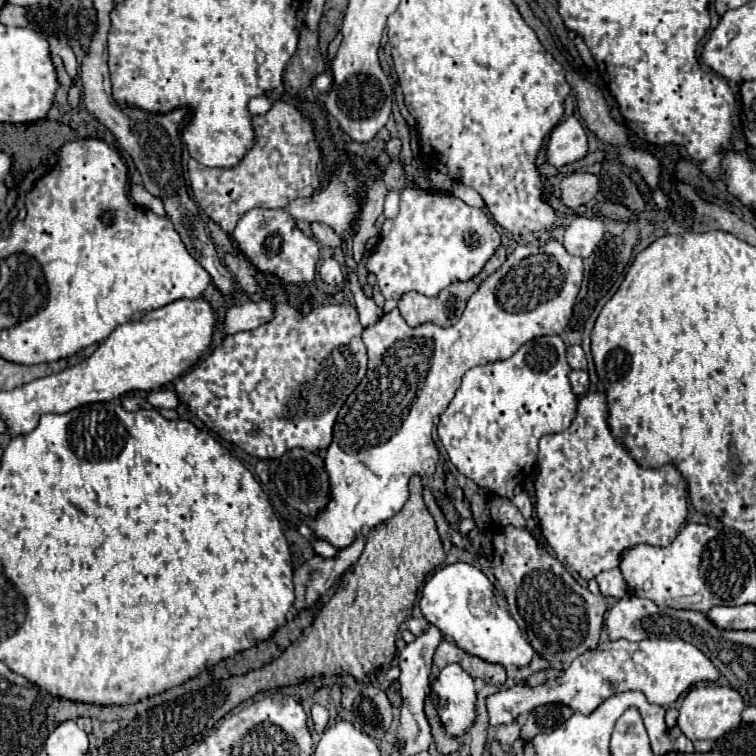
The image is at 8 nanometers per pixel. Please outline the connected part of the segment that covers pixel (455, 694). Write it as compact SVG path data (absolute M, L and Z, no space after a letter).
M460 664L442 668L432 694L438 698L438 716L452 738L462 736L476 720L476 690L474 680Z

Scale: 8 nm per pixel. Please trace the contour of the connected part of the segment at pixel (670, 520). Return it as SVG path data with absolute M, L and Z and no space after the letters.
M594 392L584 394L578 400L576 418L570 428L558 434L546 434L540 438L538 452L538 478L536 478L536 514L540 520L540 530L546 542L552 546L556 560L564 566L576 570L584 580L598 576L604 570L612 570L620 562L620 554L636 544L668 546L676 538L680 526L688 514L686 500L686 480L674 464L662 468L644 470L630 454L616 444L608 430L608 408L606 394Z

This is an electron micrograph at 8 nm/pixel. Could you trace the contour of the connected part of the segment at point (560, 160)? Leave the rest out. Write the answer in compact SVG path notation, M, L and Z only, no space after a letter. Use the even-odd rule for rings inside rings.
M570 116L554 128L546 152L548 152L548 162L556 168L576 162L588 154L586 130L578 122L578 118Z

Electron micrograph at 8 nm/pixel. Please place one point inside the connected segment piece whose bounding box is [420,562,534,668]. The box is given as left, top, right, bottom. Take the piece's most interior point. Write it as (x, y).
(459, 600)

